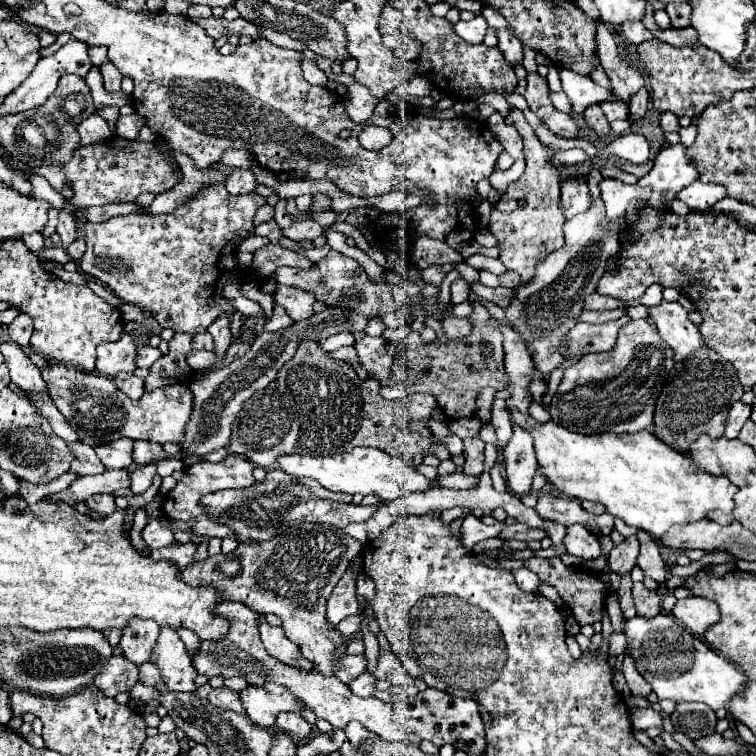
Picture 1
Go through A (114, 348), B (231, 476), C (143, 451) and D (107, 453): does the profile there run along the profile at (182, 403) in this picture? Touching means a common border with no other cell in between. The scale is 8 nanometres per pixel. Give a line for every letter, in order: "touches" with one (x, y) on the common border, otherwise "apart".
A: touches (103, 375)
B: apart
C: touches (149, 441)
D: touches (116, 440)

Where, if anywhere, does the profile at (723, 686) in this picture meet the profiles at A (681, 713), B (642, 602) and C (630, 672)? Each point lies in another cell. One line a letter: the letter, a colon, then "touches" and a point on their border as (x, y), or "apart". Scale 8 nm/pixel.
A: touches (698, 702)
B: touches (648, 617)
C: touches (638, 671)

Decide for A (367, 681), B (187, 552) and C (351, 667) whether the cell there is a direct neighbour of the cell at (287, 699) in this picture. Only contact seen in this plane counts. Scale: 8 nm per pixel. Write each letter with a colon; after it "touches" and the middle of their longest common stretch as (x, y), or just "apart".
A: apart
B: apart
C: apart

